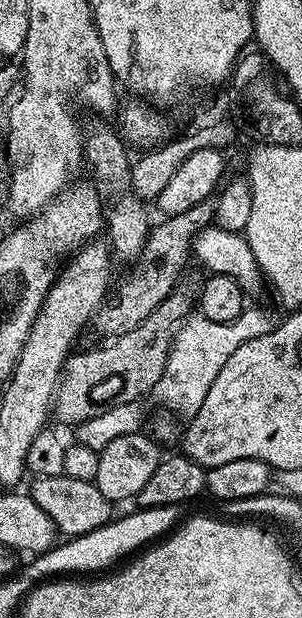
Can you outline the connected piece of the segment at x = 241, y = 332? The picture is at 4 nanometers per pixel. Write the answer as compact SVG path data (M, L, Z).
M244 307L242 314L233 318L233 322L209 322L209 318L192 314L180 323L175 330L171 349L167 354L165 370L157 382L153 396L164 404L168 413L179 418L190 418L201 410L201 402L205 402L205 394L209 394L209 386L213 386L217 374L221 374L221 366L229 362L229 358L245 342L253 338L261 338L261 334L271 331L273 320L270 320L259 308Z

